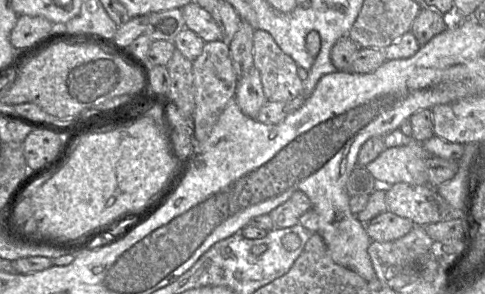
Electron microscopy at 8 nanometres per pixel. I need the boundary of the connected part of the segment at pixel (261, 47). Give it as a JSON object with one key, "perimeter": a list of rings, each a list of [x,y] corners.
{"perimeter":[[[262,29],[254,30],[253,64],[260,73],[267,101],[290,101],[303,92],[303,81],[298,77],[297,64]]]}

